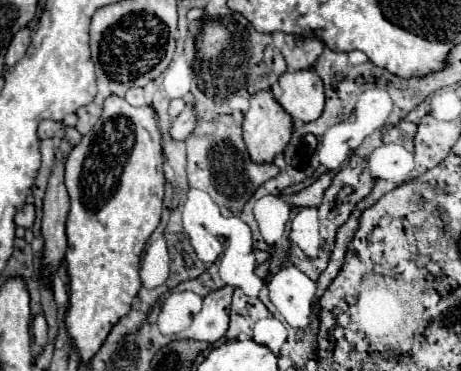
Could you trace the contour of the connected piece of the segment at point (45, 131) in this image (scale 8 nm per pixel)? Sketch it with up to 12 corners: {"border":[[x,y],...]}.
{"border":[[41,121],[39,137],[53,137],[63,123],[57,121]]}

